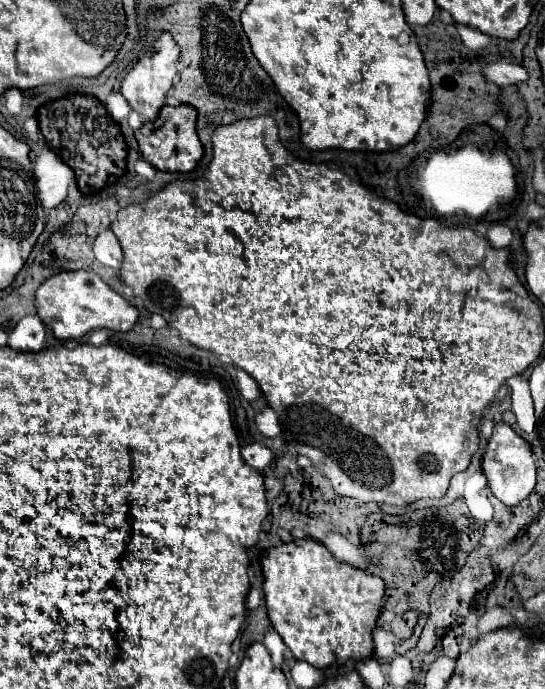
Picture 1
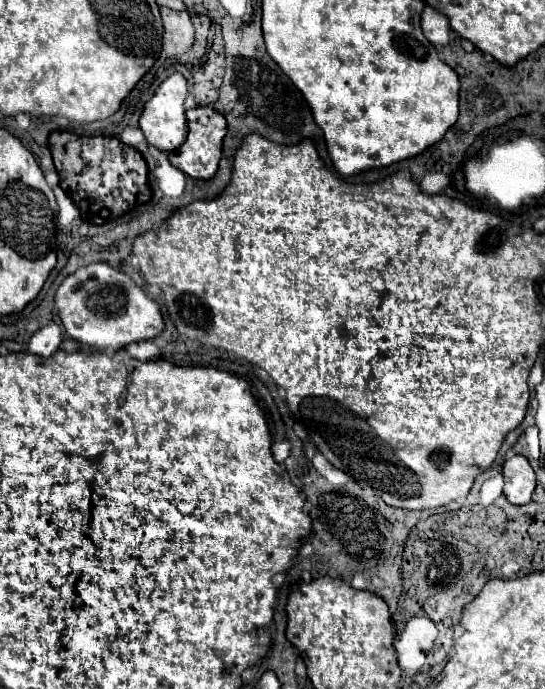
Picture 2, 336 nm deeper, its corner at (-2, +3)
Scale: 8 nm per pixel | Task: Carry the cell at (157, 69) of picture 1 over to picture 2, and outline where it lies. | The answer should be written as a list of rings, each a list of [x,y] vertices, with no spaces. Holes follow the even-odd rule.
[[[174,73],[158,87],[156,95],[144,105],[144,111],[140,115],[140,129],[152,147],[164,153],[172,153],[186,141],[186,135],[188,135],[188,125],[186,125],[188,121],[186,121],[186,109],[184,109],[186,95],[188,95],[186,79],[180,73]]]

